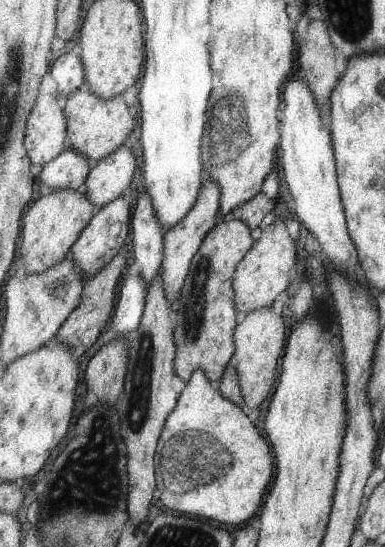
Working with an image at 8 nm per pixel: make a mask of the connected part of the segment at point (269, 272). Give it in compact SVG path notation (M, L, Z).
M283 222L271 224L263 233L259 240L255 240L255 245L236 267L235 280L232 288L235 292L235 302L237 311L244 316L253 313L261 308L271 308L277 296L281 292L287 292L287 288L292 280L287 276L289 268L295 264L297 254L291 236L287 234L287 228Z

